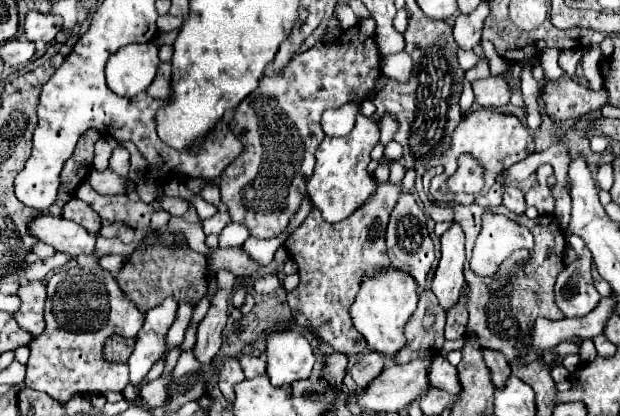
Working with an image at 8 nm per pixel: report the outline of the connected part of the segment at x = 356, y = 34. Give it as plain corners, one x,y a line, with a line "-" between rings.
373,18
357,22
349,32
339,36
333,44
311,48
303,54
293,56
287,68
279,76
265,76
259,80
259,88
251,92
237,108
235,116
229,122
231,132
245,146
243,154
229,164
221,174
221,200
225,202
233,222
239,222
249,228
255,238
275,238
283,234
291,218
297,214
307,190
309,176
315,166
315,150
319,148
325,134
321,132
321,112
327,108
341,108
347,102
361,104
377,86
379,78
379,50
373,40
375,22

